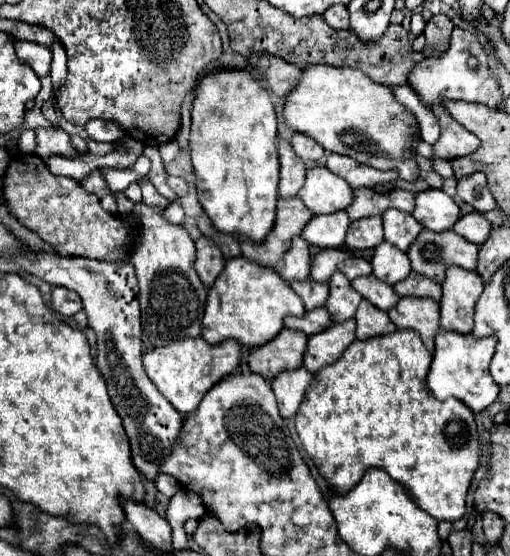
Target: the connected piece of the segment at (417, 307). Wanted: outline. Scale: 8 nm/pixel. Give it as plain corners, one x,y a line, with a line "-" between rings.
404,296
394,308
388,310
396,328
410,328
420,332
424,346
434,352
434,336
440,328
440,308
432,298

